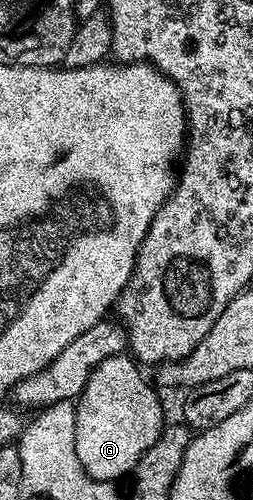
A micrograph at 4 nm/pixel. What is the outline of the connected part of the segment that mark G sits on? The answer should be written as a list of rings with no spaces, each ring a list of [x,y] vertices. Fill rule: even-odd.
[[[127,353],[118,356],[110,356],[110,360],[102,360],[94,372],[90,372],[90,378],[86,380],[84,391],[75,399],[76,415],[74,416],[74,452],[78,452],[78,460],[82,468],[91,478],[97,478],[99,482],[115,483],[116,478],[127,475],[135,470],[136,461],[143,456],[146,448],[158,440],[158,436],[164,431],[166,419],[164,419],[164,406],[160,403],[157,387],[151,381],[148,382],[140,375],[141,367]]]

